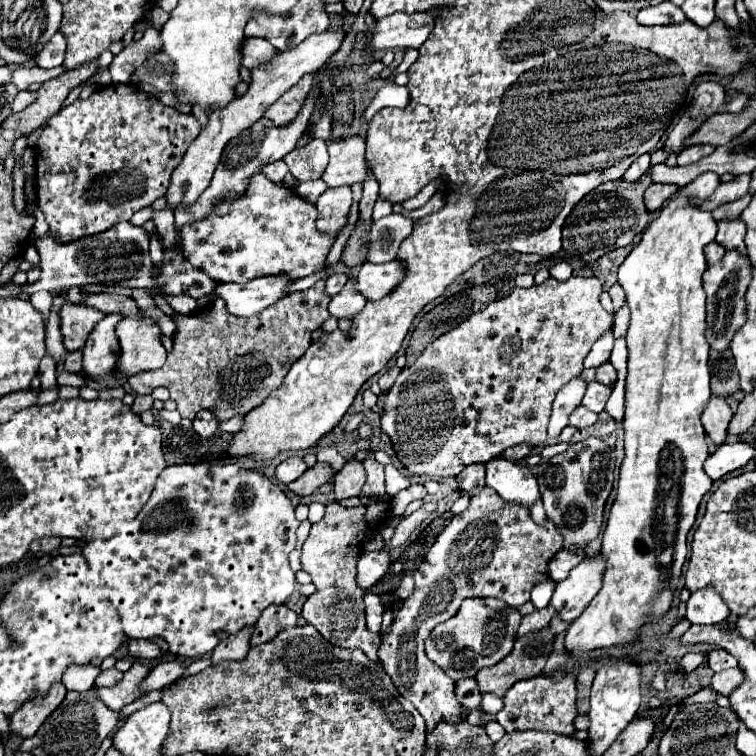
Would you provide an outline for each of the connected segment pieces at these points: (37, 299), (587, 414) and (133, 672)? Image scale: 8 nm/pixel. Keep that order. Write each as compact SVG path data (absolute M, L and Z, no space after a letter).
M48 291L32 293L32 295L30 295L30 303L36 305L36 309L42 309L42 317L44 317L44 321L46 321L48 309L50 309L50 305L52 305L52 295L50 295Z
M580 405L580 407L576 407L576 409L572 411L572 415L570 415L570 425L576 427L576 429L582 429L582 427L594 425L596 419L598 419L598 413L594 413L594 411L586 409L584 405Z
M134 661L132 667L124 673L124 679L118 685L114 685L114 687L94 687L94 691L98 693L98 699L106 703L108 709L120 711L124 705L128 705L128 703L132 703L140 697L138 683L142 681L142 677L146 677L148 671L150 671L148 665Z

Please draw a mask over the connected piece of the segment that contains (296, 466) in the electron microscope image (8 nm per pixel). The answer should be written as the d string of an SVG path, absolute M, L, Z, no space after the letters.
M292 455L292 457L284 459L284 461L276 467L276 479L278 479L280 483L288 485L288 483L296 481L306 469L308 469L308 467L306 467L304 459L298 457L298 455Z

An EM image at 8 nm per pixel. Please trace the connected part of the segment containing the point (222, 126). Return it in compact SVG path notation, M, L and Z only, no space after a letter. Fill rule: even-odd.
M326 31L326 33L310 35L298 47L294 47L290 51L280 51L272 61L262 63L260 67L252 69L254 83L250 83L248 93L242 97L236 97L226 107L214 107L214 113L210 113L210 117L208 117L206 129L202 129L200 135L190 143L182 163L172 173L170 187L168 187L168 207L174 209L180 203L186 203L186 205L194 203L200 197L200 193L208 187L212 173L220 161L224 145L230 139L234 139L238 133L242 133L246 127L250 127L254 121L258 121L264 115L264 111L268 109L268 105L274 103L292 85L296 85L304 75L318 73L328 63L330 55L340 49L342 41L344 41L342 31Z

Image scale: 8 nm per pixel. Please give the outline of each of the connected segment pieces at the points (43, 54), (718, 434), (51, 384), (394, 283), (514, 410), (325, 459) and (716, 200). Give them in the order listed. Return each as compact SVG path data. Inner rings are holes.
M56 33L50 43L36 55L36 63L38 67L42 69L52 69L52 67L58 67L62 65L64 61L64 51L66 51L66 41L60 33Z
M710 397L710 401L704 407L702 413L702 425L708 433L708 437L720 445L728 435L728 423L732 419L732 409L724 397Z
M44 357L42 363L40 363L40 371L38 371L38 377L44 377L44 383L42 383L42 389L54 389L58 383L56 383L56 363L52 357Z
M394 259L390 263L364 263L358 273L358 291L368 301L378 301L392 293L406 275L406 267L402 261Z
M570 277L568 281L556 281L556 279L546 279L540 285L532 285L528 289L514 289L510 295L496 299L494 303L490 303L484 311L474 313L470 319L466 319L464 323L460 323L456 329L444 333L442 337L438 337L436 341L432 341L430 345L426 345L426 349L422 351L422 355L410 365L404 367L396 379L396 383L390 387L388 393L384 393L384 411L382 411L382 421L380 421L380 429L382 433L386 433L392 441L392 447L396 451L396 457L400 459L400 463L404 465L404 469L412 475L412 477L448 477L448 475L458 475L466 465L472 463L486 463L494 457L498 457L498 453L502 453L508 447L514 445L522 445L528 443L532 447L542 445L546 441L546 427L548 427L548 419L550 419L550 409L552 409L552 401L556 397L556 393L576 375L582 373L582 363L592 347L592 343L612 325L614 315L608 313L600 301L598 295L602 293L602 283L596 277Z
M322 447L322 449L316 451L316 455L318 455L318 461L322 461L322 463L330 463L334 471L338 471L338 469L346 463L346 459L340 457L332 447Z
M740 175L740 177L734 177L730 183L720 183L718 189L700 207L706 211L714 211L716 207L720 207L724 203L730 203L730 201L744 197L748 193L748 187L750 187L750 177L752 175Z

